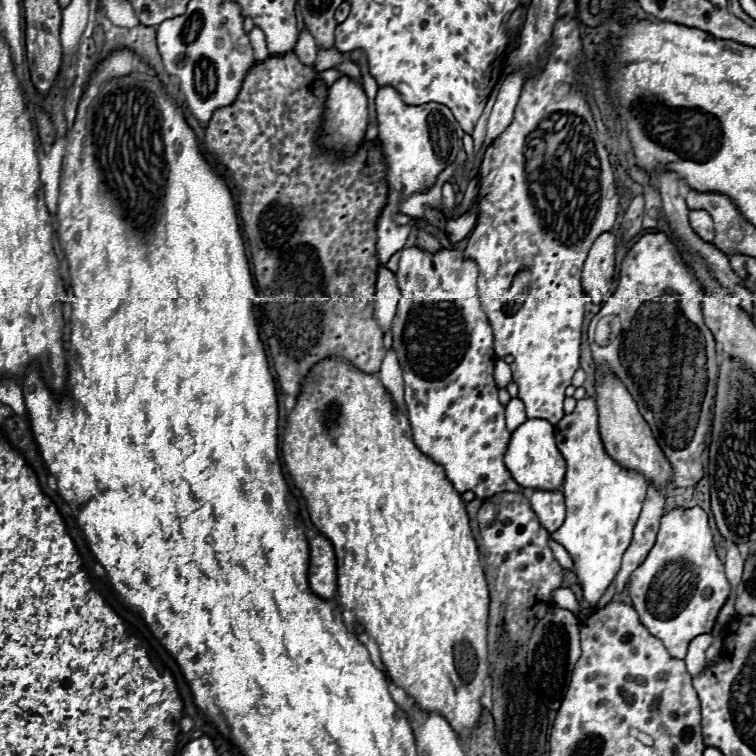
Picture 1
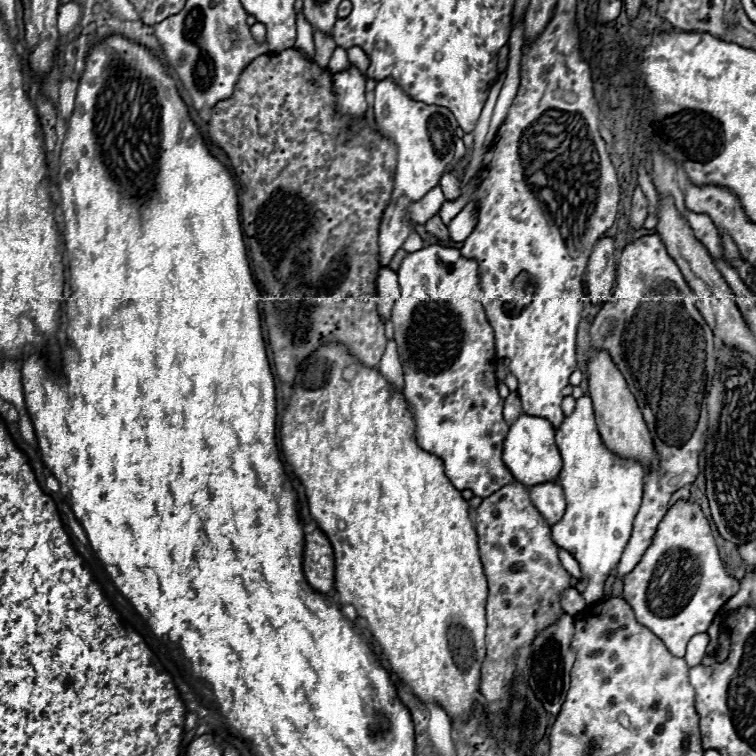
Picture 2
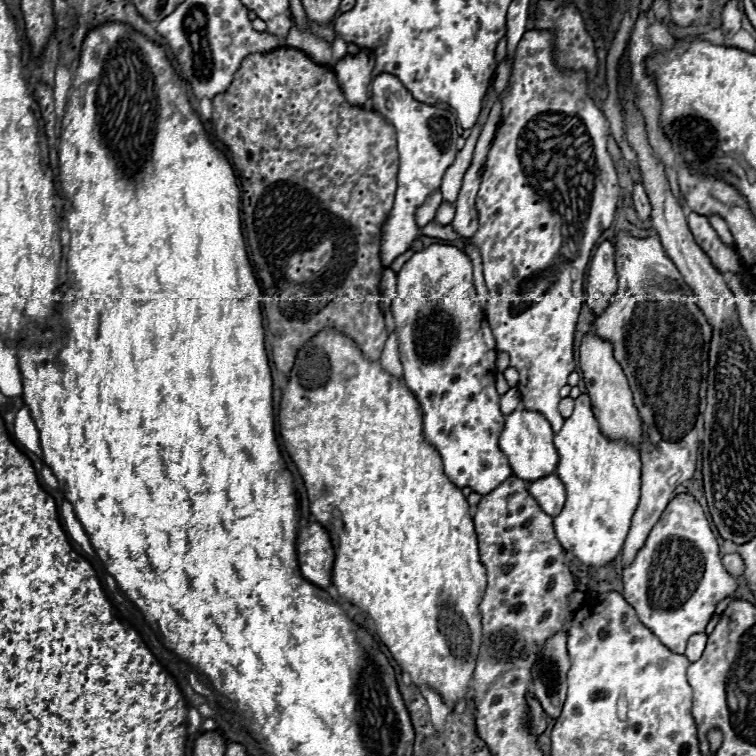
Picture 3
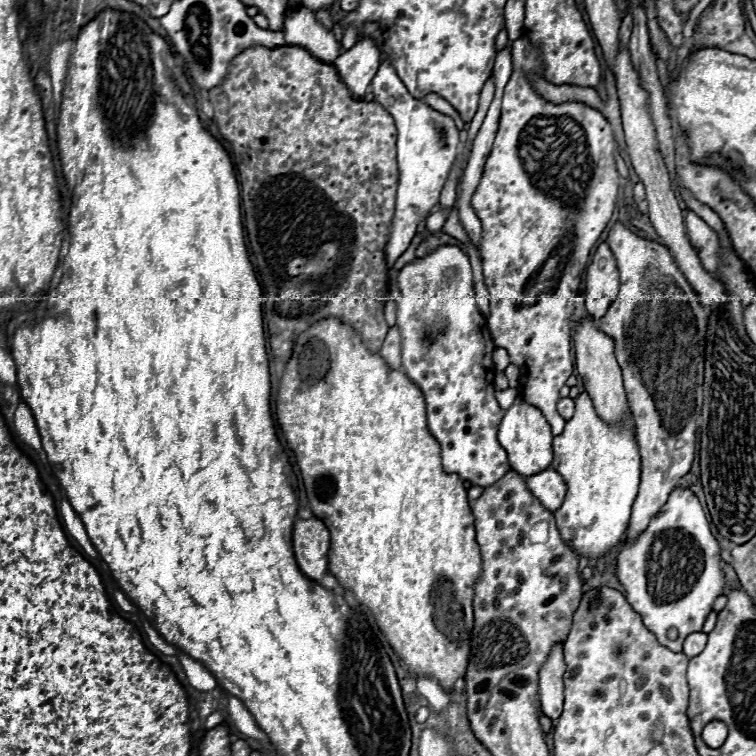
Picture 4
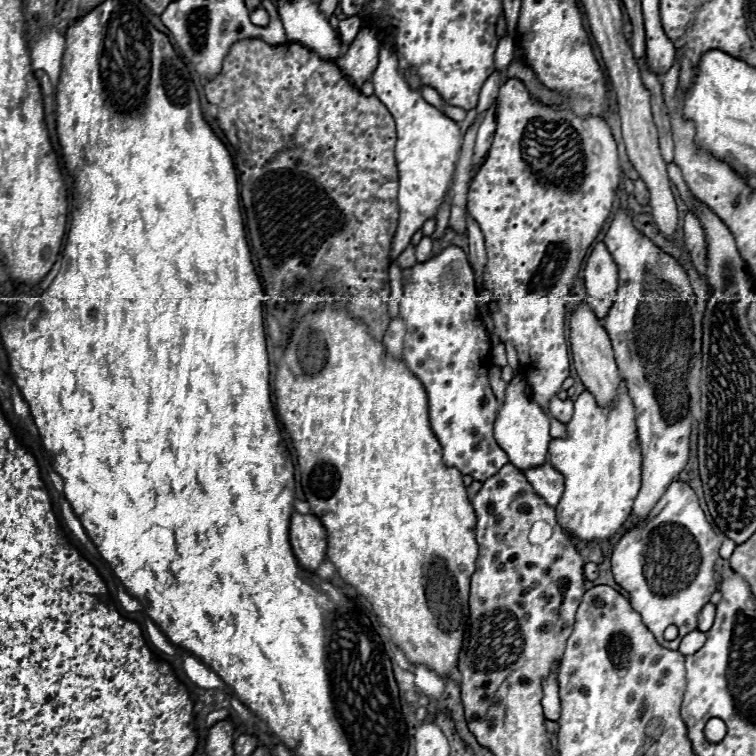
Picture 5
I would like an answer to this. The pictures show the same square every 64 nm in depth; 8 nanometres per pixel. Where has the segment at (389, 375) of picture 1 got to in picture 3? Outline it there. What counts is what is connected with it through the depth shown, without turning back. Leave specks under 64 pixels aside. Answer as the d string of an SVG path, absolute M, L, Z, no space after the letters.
M392 332L388 336L388 342L384 346L382 358L380 358L380 366L394 378L402 378L402 364L400 364L400 356L398 356L398 340L396 340L396 332Z

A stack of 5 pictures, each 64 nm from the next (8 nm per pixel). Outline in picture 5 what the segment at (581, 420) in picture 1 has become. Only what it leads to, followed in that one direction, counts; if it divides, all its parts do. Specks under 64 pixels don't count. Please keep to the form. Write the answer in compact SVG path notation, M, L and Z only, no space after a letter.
M620 382L618 400L612 408L600 408L590 392L578 396L574 416L566 424L566 436L550 442L548 462L560 470L566 482L564 496L556 506L556 518L562 530L578 542L600 544L612 540L632 512L642 470L636 412L624 382Z

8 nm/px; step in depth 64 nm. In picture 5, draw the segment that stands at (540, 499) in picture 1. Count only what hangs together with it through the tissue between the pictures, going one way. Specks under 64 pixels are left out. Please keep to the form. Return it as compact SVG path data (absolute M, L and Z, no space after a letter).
M542 464L538 468L530 468L524 472L536 494L548 502L548 506L556 506L564 494L564 478L558 470L554 470L550 464Z

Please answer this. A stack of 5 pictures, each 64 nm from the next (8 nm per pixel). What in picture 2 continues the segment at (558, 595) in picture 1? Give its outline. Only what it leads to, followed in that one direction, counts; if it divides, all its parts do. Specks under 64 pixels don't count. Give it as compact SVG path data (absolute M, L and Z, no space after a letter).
M568 588L568 590L564 590L564 594L560 594L560 604L562 604L564 612L568 612L572 616L576 616L578 612L582 612L586 608L584 598L574 588Z

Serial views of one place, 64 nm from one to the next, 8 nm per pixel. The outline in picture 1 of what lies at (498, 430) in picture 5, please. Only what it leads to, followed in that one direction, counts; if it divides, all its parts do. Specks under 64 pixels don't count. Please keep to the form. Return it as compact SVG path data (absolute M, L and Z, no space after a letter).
M526 420L522 426L518 426L510 436L510 444L504 454L504 462L506 462L506 468L512 472L514 480L522 488L560 490L564 484L566 462L556 448L554 426L546 420Z

